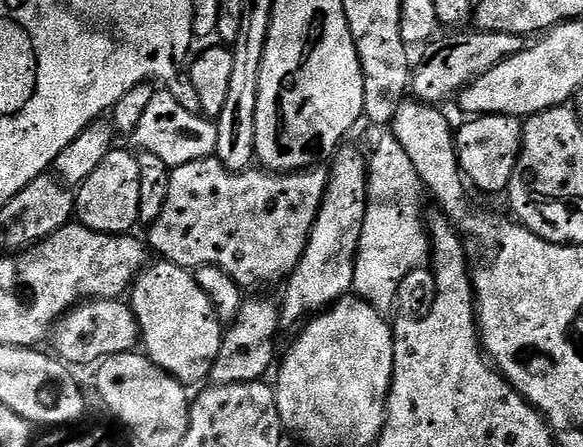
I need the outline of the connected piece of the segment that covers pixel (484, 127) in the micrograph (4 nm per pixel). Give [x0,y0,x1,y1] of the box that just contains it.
[456,114,522,194]

